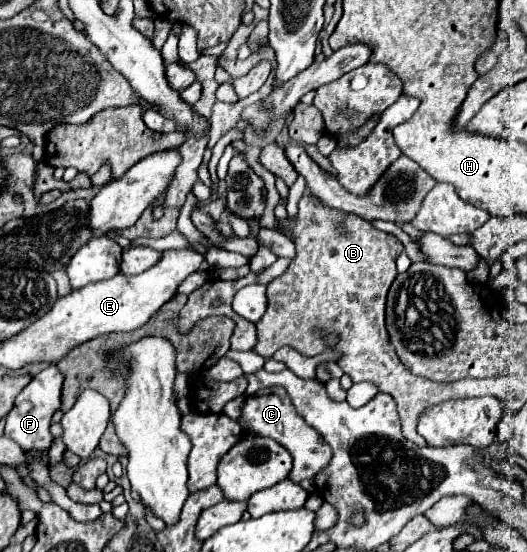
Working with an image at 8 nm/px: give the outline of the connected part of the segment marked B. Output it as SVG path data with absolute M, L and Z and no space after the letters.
M304 193L298 201L296 221L282 221L282 227L292 231L298 255L290 261L284 275L268 283L268 309L256 323L254 353L270 359L280 347L292 347L308 357L318 355L326 351L328 345L324 345L316 329L324 333L336 331L340 341L332 349L342 353L340 367L344 373L350 375L354 383L372 381L380 391L392 395L402 419L402 433L416 445L426 445L426 441L416 435L418 417L426 407L452 397L490 395L486 379L464 379L448 385L434 383L412 375L396 357L384 325L386 293L396 275L396 257L404 251L394 235L378 231L358 215L318 203L310 193Z

